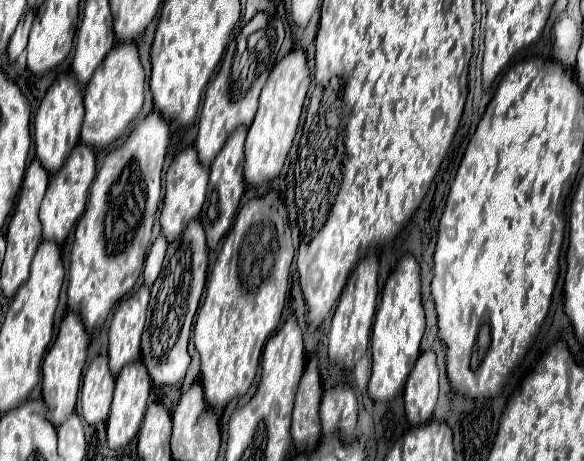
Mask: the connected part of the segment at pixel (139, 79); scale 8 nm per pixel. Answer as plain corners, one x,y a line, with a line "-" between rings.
133,42
115,44
85,88
85,120
81,128
81,142
93,148
105,148
121,138
143,106
143,92
145,72
139,62
137,46

